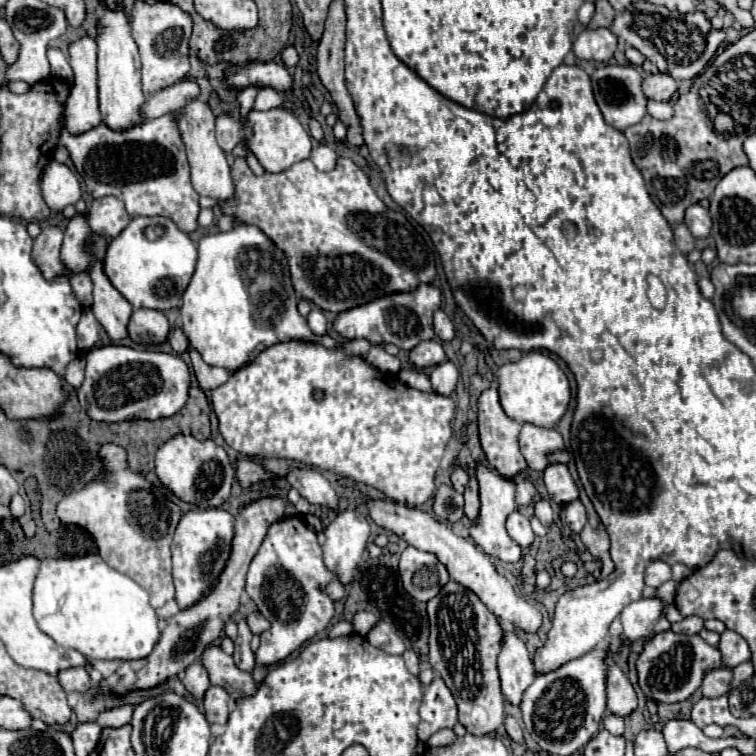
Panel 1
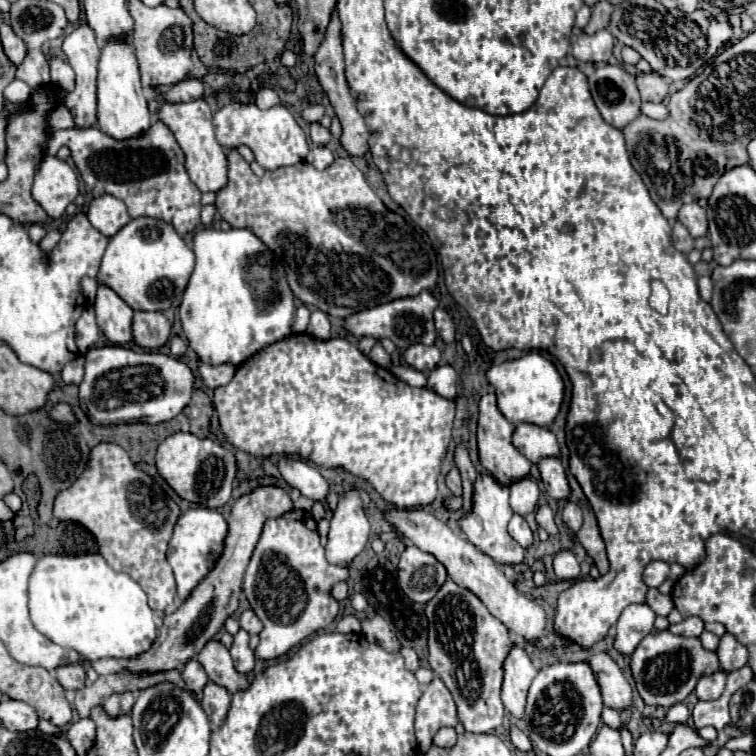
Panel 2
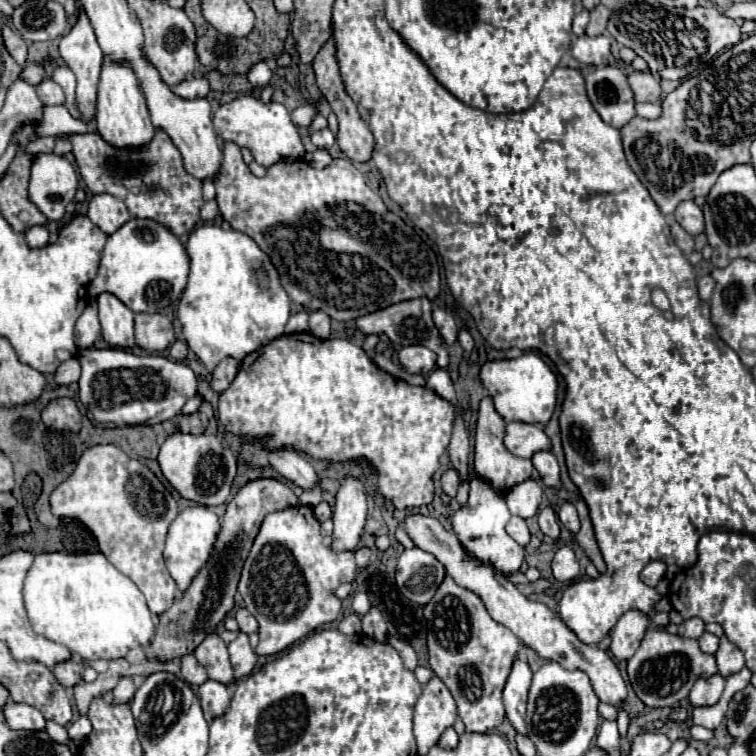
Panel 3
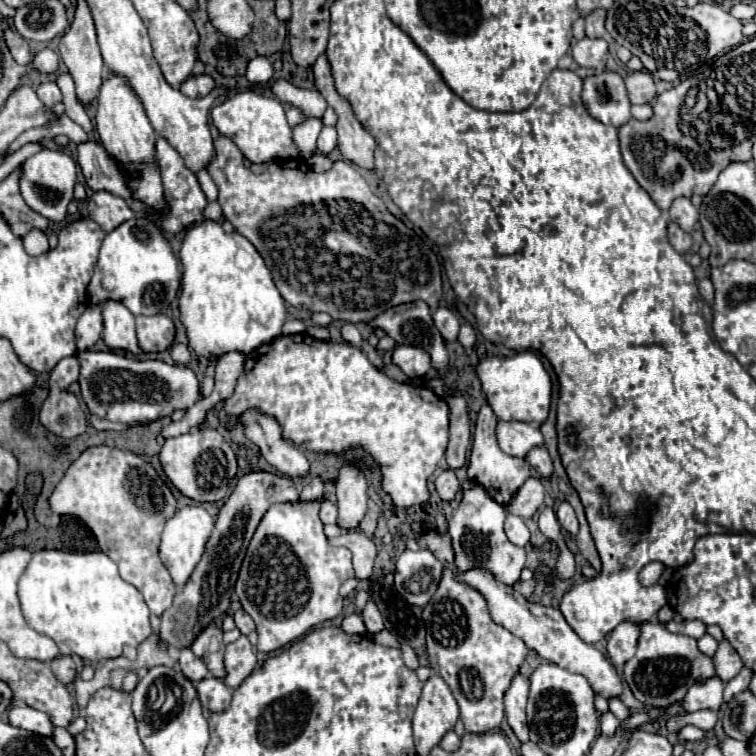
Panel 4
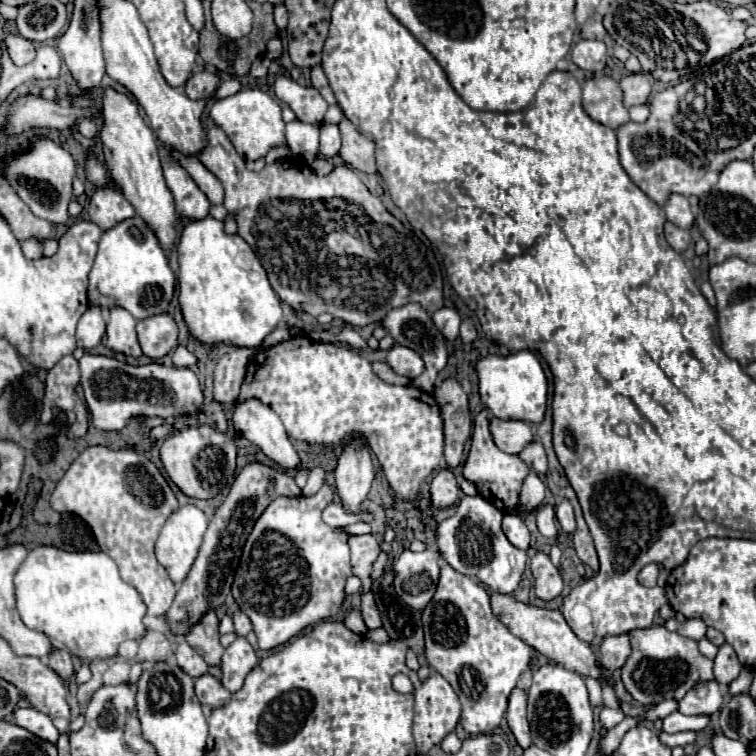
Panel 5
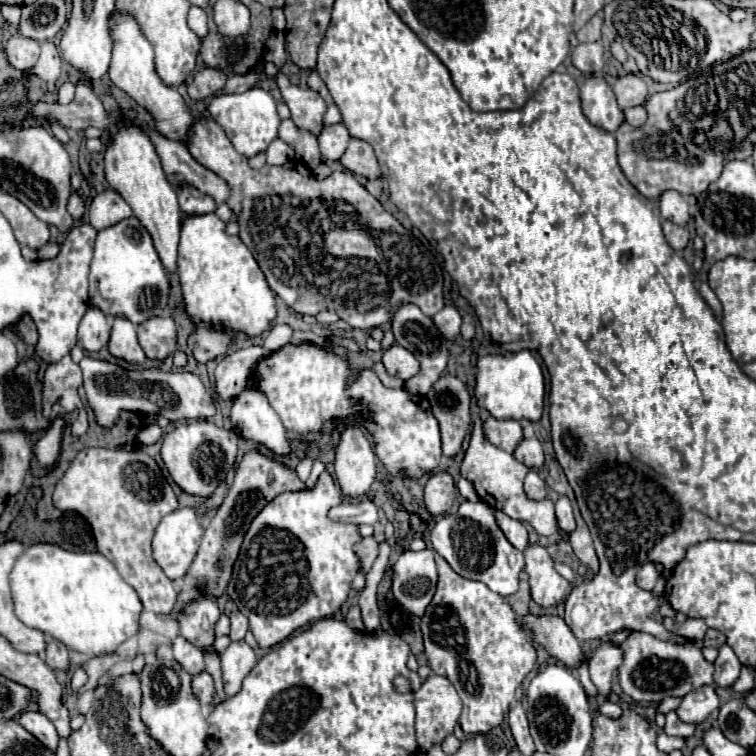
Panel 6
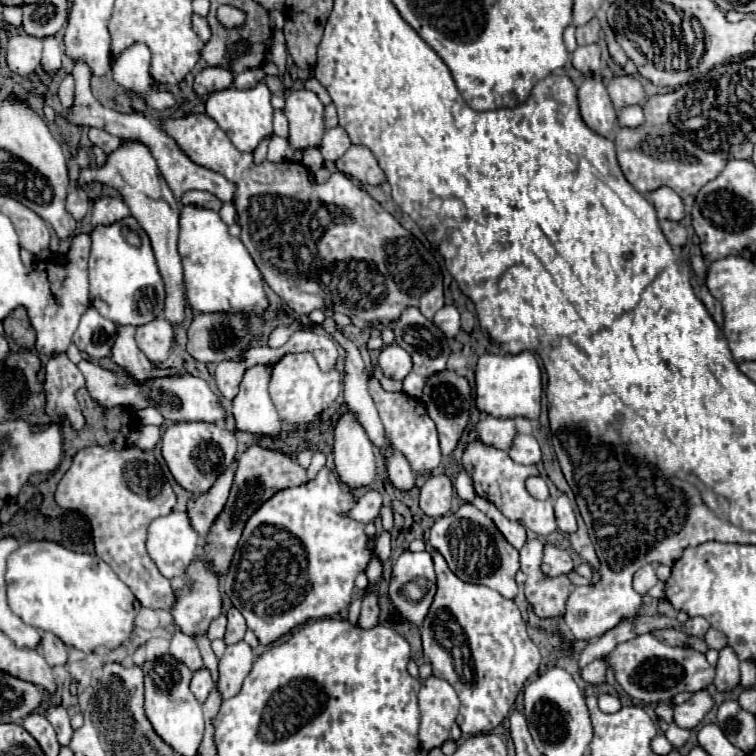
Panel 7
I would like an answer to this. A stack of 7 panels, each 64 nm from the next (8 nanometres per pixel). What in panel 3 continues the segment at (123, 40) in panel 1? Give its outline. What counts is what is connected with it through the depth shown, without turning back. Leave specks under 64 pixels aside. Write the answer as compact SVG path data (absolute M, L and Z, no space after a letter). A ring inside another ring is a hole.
M104 60L102 74L100 74L96 126L98 126L98 134L108 144L112 144L116 148L130 148L130 150L148 146L148 142L152 142L152 138L156 134L156 128L150 122L144 94L138 88L138 80L136 80L134 72L112 60Z

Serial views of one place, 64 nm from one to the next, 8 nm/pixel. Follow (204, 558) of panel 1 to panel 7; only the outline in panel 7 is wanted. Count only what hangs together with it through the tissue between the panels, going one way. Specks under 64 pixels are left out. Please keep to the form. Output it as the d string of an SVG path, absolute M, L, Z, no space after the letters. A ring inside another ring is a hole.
M174 510L148 526L148 554L166 578L184 574L186 566L198 554L198 544L200 536L194 532L184 512Z

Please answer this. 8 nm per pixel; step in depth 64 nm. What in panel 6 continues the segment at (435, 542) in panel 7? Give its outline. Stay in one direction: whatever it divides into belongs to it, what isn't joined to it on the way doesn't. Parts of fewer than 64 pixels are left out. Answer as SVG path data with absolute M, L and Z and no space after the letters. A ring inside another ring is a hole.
M462 502L456 514L448 514L438 518L436 526L430 532L430 542L434 550L444 556L450 568L468 580L484 582L492 592L500 596L512 596L518 590L518 574L524 568L524 556L516 550L502 530L498 528L492 508L484 502Z

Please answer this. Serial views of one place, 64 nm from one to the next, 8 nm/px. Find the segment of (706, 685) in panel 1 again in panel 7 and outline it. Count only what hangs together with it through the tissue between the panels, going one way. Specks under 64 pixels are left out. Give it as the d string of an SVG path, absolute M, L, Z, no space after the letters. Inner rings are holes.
M700 690L696 692L688 702L680 704L680 706L674 706L674 722L680 726L680 728L688 728L692 730L702 718L704 714L712 708L712 698L706 690Z

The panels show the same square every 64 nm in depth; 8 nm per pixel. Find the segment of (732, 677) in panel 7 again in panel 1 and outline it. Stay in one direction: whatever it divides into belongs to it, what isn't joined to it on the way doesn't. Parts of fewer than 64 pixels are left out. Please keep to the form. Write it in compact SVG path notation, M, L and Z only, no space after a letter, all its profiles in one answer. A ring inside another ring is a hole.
M726 630L722 636L720 636L720 644L718 644L718 650L722 654L722 662L724 666L728 668L736 668L738 664L742 662L748 662L750 660L750 648L746 644L746 640L732 632L732 630Z

